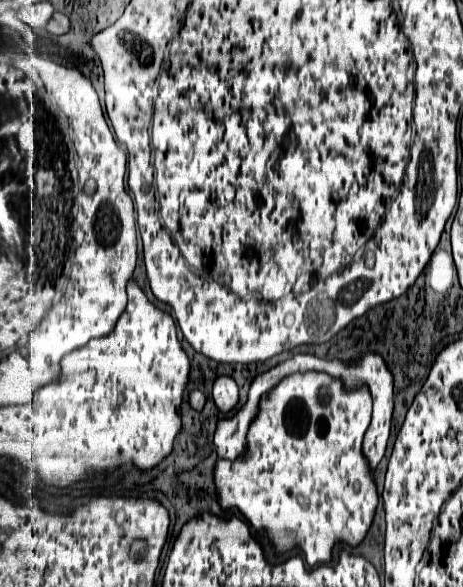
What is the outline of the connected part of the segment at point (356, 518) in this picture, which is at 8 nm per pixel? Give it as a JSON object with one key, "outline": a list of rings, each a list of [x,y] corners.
{"outline":[[[321,372],[291,374],[283,378],[283,382],[261,400],[259,416],[253,420],[247,434],[247,454],[235,462],[217,460],[215,486],[221,508],[237,508],[253,528],[267,532],[277,552],[299,546],[311,568],[329,562],[339,542],[357,546],[365,538],[377,508],[375,482],[362,453],[365,430],[370,421],[371,396],[367,388],[347,392],[339,380]]]}

